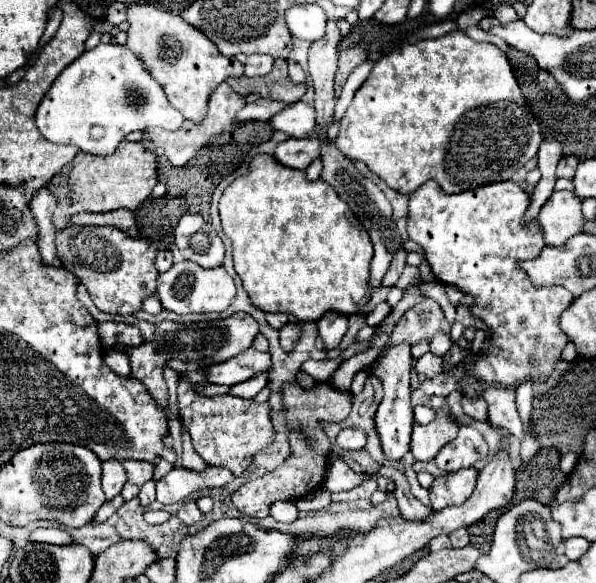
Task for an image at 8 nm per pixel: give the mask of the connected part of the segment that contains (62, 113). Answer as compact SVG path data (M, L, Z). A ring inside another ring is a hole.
M98 44L86 50L54 80L36 110L40 134L54 144L72 144L84 152L108 156L134 130L160 126L176 130L184 116L168 104L160 84L148 74L142 60L122 44Z

